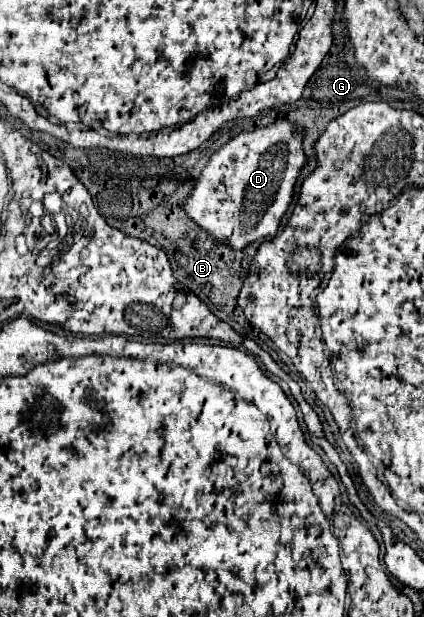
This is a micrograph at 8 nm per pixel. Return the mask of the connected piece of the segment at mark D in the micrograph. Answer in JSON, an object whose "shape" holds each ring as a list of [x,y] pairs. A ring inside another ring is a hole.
{"shape":[[[282,117],[272,125],[238,133],[210,157],[182,209],[214,243],[228,243],[236,251],[252,241],[276,237],[300,169],[306,165],[302,141],[304,129]]]}

